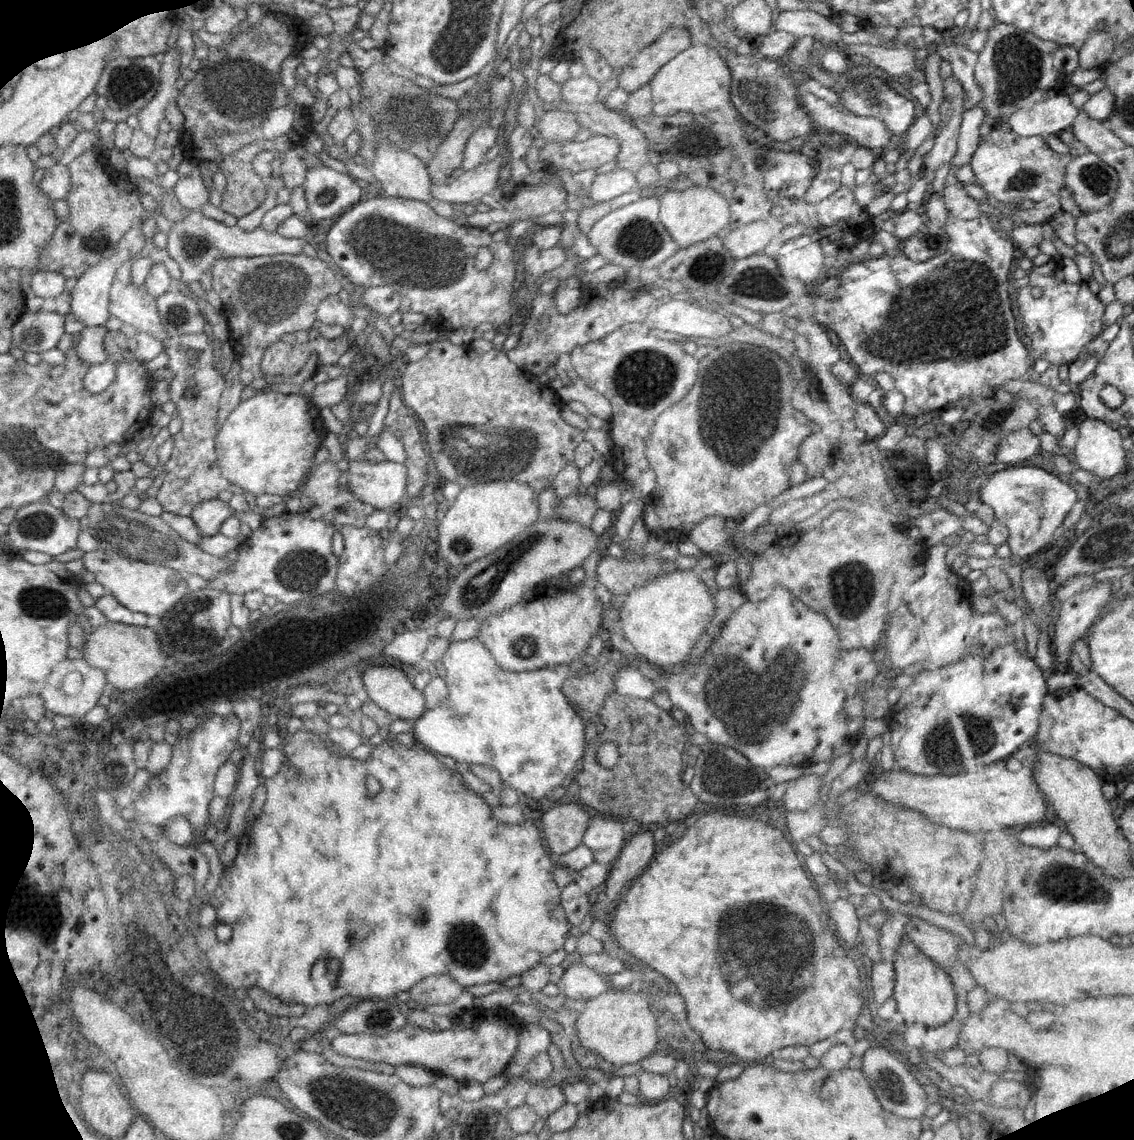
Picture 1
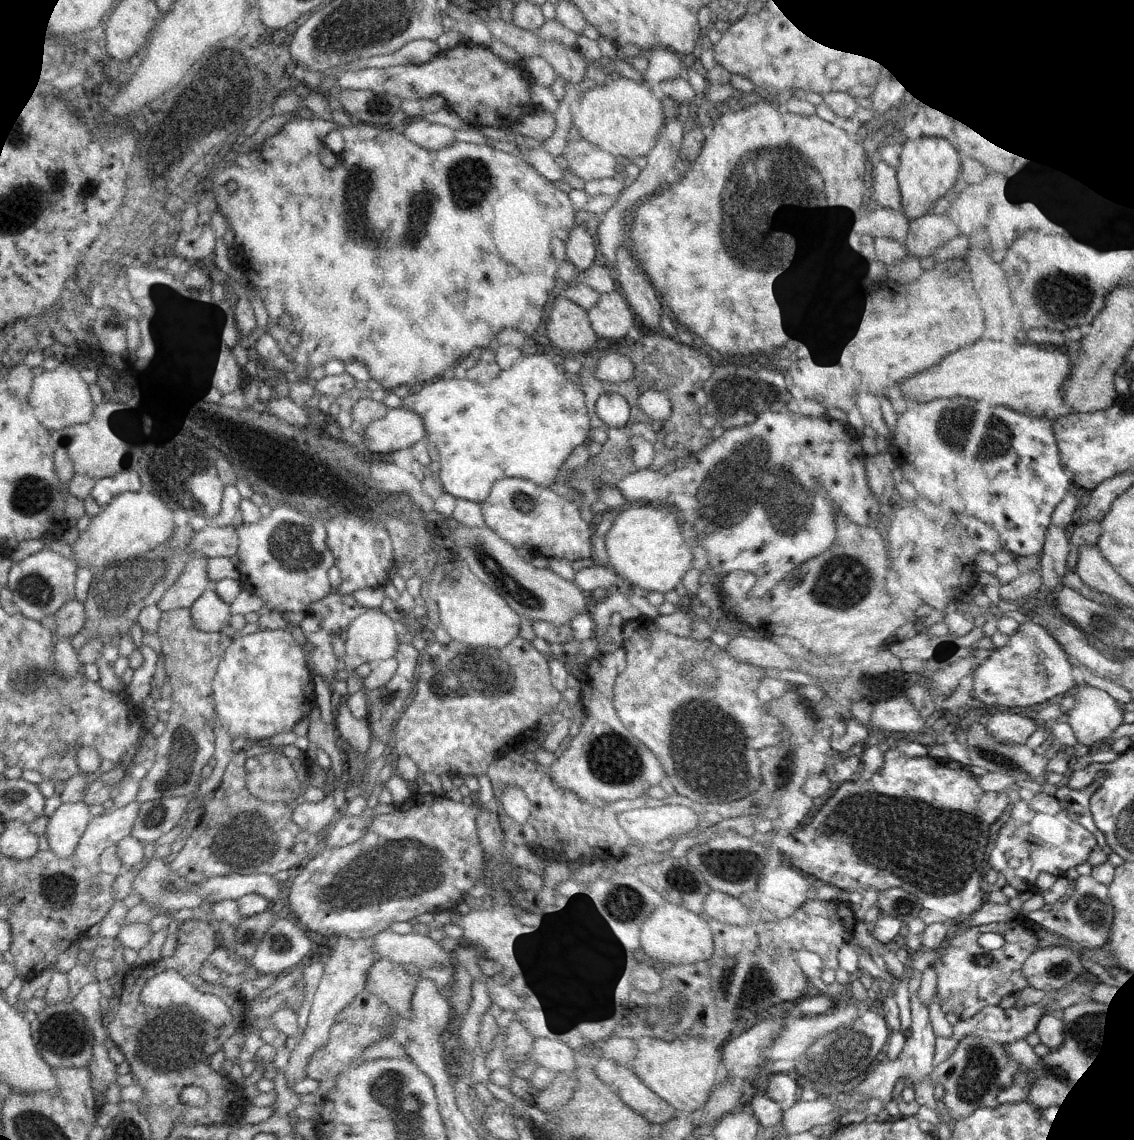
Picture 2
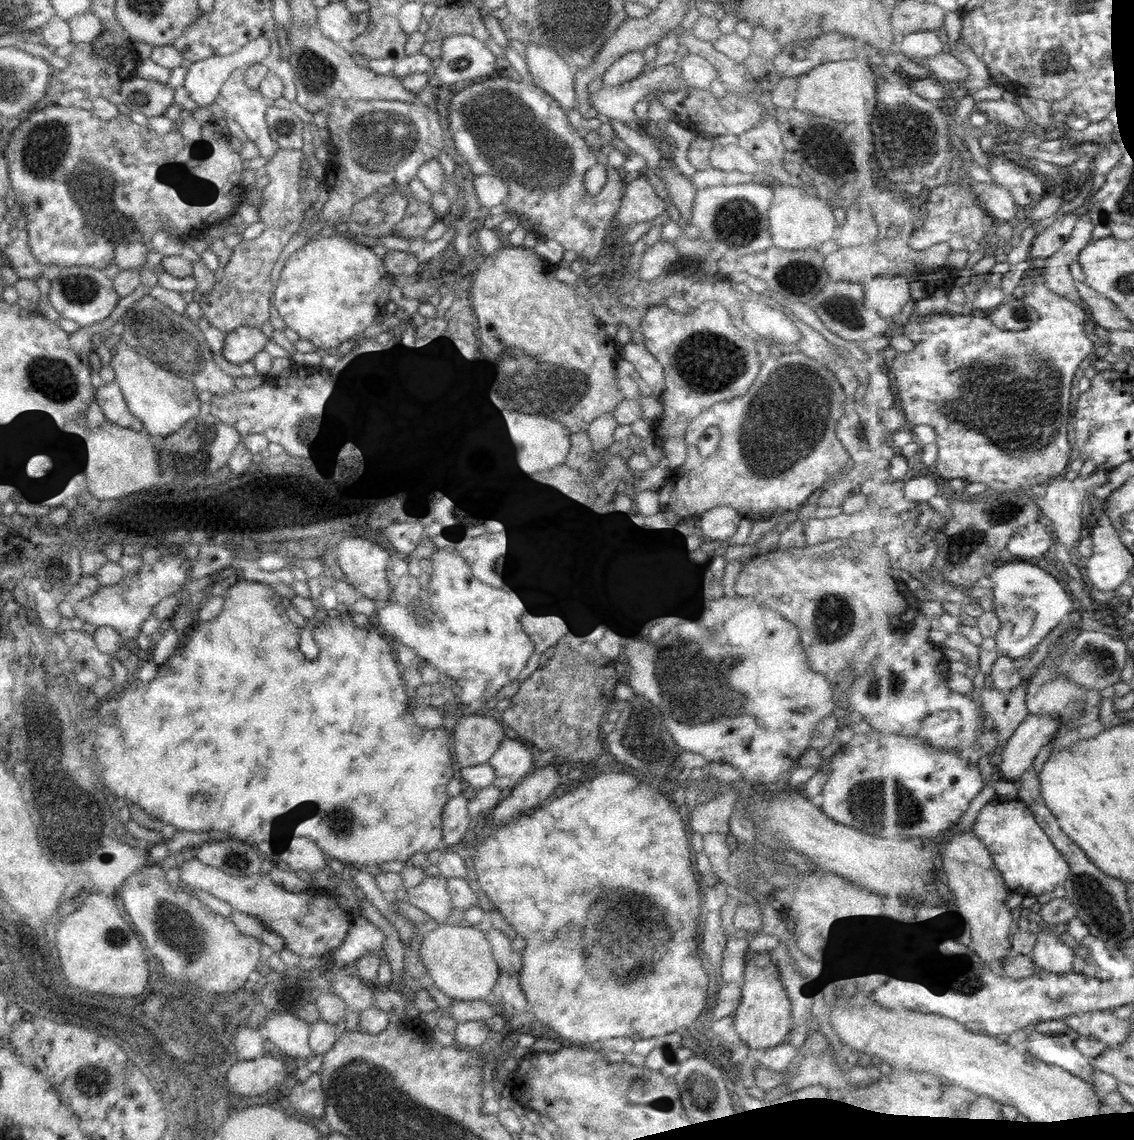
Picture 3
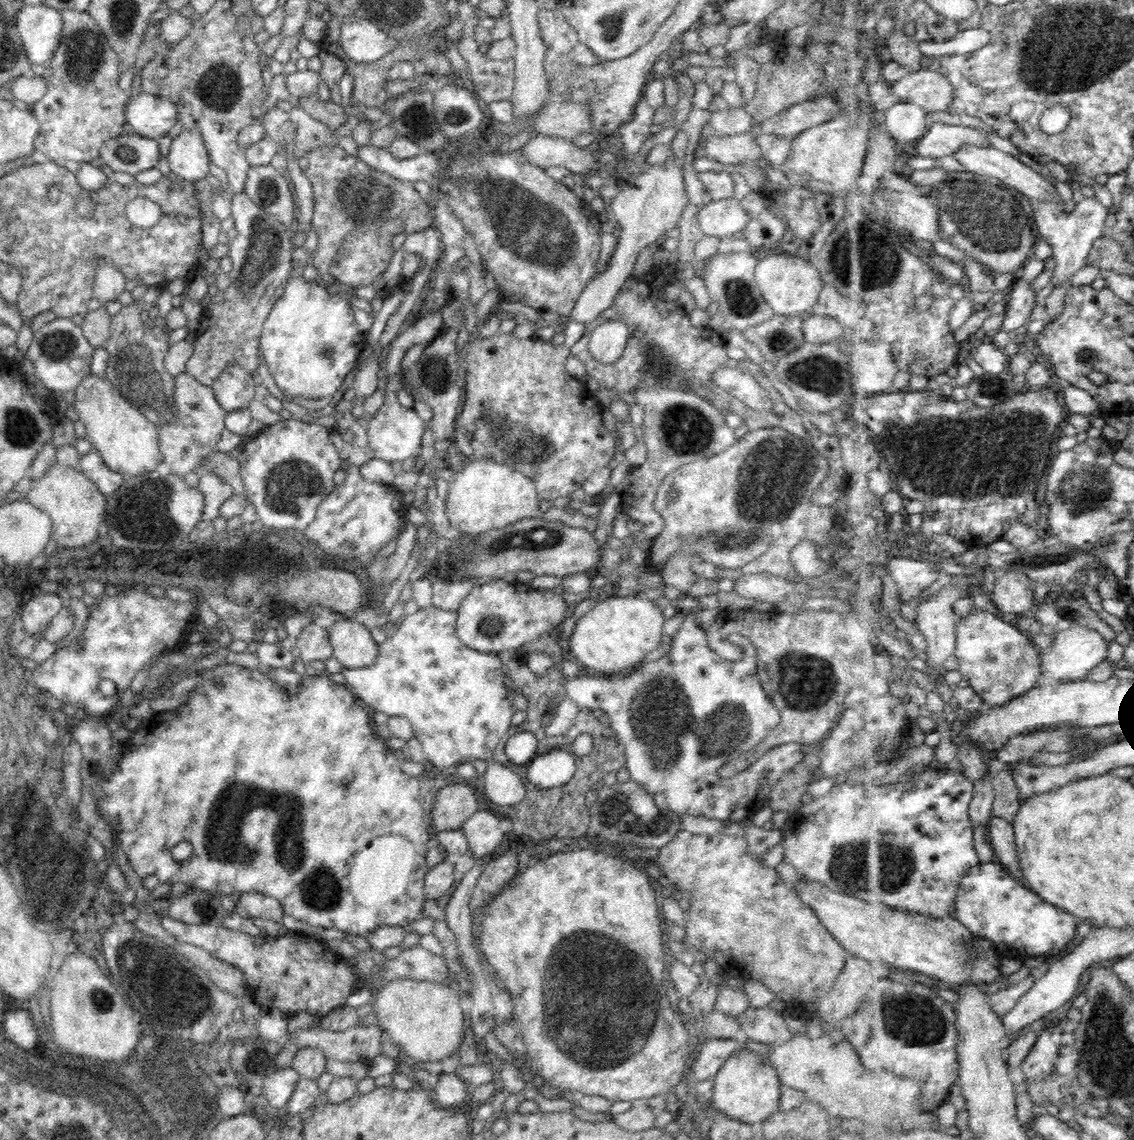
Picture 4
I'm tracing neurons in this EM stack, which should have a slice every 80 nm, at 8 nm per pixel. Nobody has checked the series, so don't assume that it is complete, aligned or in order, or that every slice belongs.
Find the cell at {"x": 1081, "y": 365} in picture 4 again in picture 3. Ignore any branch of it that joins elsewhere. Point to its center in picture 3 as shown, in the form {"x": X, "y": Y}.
{"x": 1133, "y": 274}

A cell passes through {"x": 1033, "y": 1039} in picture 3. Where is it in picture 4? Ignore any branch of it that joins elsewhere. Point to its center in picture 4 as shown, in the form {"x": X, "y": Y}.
{"x": 1052, "y": 1127}

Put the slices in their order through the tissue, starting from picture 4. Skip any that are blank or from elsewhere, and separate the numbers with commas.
4, 2, 1, 3

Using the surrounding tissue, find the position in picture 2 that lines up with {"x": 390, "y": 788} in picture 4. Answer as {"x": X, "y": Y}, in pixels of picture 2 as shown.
{"x": 495, "y": 310}

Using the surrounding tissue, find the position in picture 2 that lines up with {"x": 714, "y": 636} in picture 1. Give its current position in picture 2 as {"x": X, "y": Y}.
{"x": 707, "y": 536}

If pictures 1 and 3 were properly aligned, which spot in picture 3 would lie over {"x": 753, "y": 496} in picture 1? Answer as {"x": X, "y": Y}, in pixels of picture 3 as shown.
{"x": 768, "y": 503}

